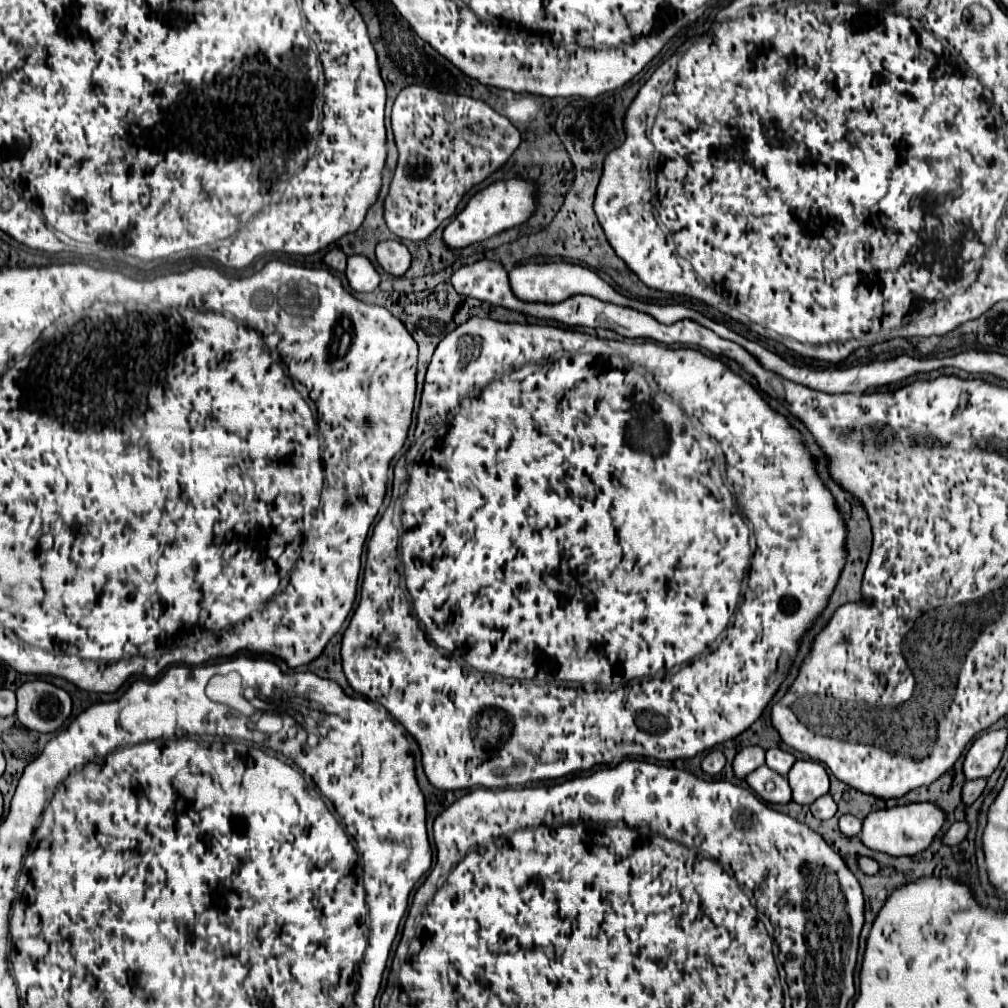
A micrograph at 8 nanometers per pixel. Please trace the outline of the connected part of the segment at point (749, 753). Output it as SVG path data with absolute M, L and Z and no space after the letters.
M747 746L743 748L735 760L733 760L733 772L737 778L745 778L749 772L765 764L765 750L759 746Z

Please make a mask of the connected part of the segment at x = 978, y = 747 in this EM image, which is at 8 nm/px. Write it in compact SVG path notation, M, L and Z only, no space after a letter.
M989 730L983 736L979 736L969 748L963 762L965 780L991 776L991 772L997 768L1003 756L1005 744L1007 744L1007 730Z

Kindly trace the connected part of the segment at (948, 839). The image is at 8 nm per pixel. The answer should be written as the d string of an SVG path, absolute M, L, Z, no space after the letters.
M955 822L955 824L943 834L941 842L943 842L945 846L957 846L957 844L967 836L967 830L969 830L969 826L967 826L965 822Z

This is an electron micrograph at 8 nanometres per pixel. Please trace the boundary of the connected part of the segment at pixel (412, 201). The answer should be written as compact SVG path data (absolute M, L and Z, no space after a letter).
M407 86L399 92L391 112L391 126L399 150L399 160L383 204L387 228L395 236L405 240L425 240L443 220L455 214L461 198L475 184L481 184L511 158L511 154L519 148L519 142L513 144L503 140L519 140L519 134L515 134L517 130L487 128L487 122L497 124L497 116L493 114L495 112L485 102L463 94L443 94L427 86Z

